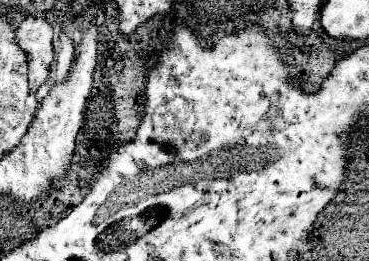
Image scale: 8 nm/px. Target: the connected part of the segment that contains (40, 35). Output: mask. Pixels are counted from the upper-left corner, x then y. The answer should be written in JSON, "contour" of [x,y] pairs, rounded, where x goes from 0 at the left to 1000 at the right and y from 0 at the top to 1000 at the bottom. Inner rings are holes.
{"contour":[[[76,61],[49,123],[43,153],[54,184],[81,215],[76,307],[81,352],[98,352],[130,299],[130,253],[141,238],[141,100],[119,69]]]}

